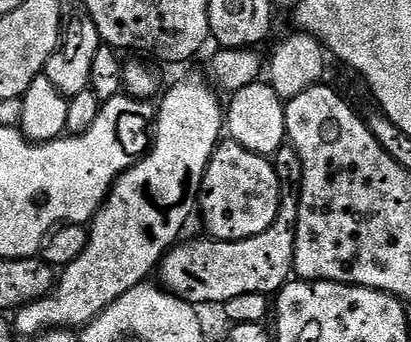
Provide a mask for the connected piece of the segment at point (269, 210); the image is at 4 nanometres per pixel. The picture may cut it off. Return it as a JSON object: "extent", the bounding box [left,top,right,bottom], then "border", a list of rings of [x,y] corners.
{"extent":[200,140,282,242],"border":[[[229,140],[219,141],[204,172],[200,191],[200,218],[202,214],[211,239],[235,242],[248,236],[260,236],[264,228],[272,228],[281,199],[282,182],[267,155],[248,152],[248,148]]]}

